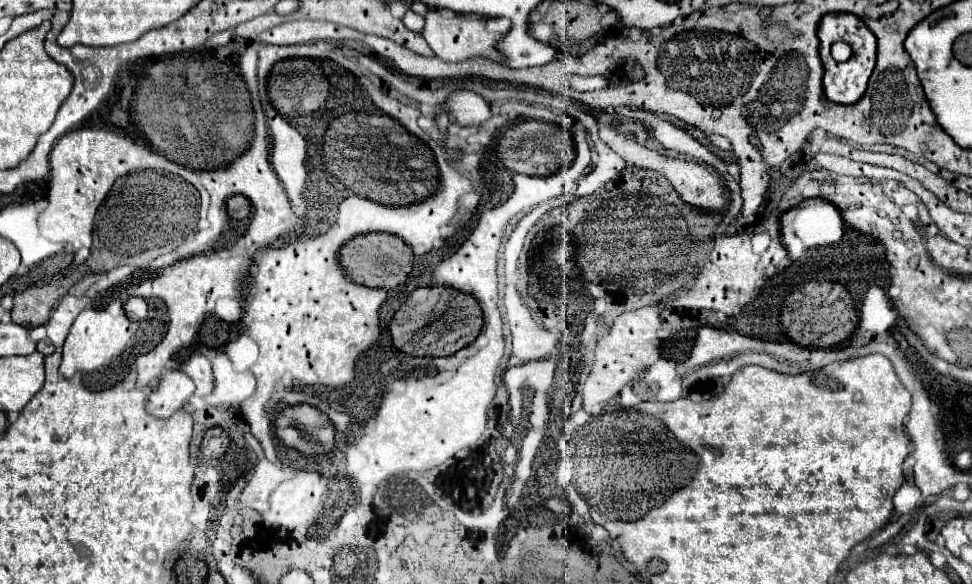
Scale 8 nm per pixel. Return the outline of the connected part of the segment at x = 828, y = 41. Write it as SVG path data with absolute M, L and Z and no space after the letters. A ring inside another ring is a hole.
M828 13L822 17L820 27L818 27L818 39L820 39L820 57L824 63L824 93L830 101L840 103L840 105L848 105L848 103L856 103L864 91L866 91L866 83L868 77L874 69L874 59L876 59L876 37L872 31L868 31L866 23L852 15L852 13ZM836 41L844 41L852 47L852 57L844 63L834 61L834 57L830 55L830 47Z

